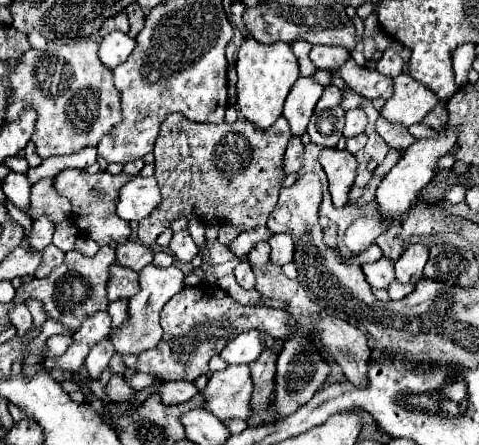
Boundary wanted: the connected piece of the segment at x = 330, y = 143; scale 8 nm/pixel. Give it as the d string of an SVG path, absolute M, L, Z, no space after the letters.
M335 85L325 87L313 115L309 121L309 137L311 143L321 147L335 147L343 137L343 121L345 111L341 107L341 91Z

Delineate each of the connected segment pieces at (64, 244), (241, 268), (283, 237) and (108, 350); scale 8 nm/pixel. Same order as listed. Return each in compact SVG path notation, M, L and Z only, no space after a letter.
M61 221L57 223L55 227L55 235L53 235L53 245L59 247L61 251L71 251L75 249L75 241L77 241L77 235L79 235L79 229L73 221Z
M243 261L243 263L239 263L239 265L235 267L235 279L237 279L237 283L239 283L241 287L253 289L253 285L255 285L255 275L253 275L253 269L251 269L251 265L249 265L247 261Z
M279 233L269 239L269 245L271 245L271 263L285 265L293 261L293 255L295 255L293 237L289 237L287 233Z
M101 341L101 345L93 347L93 351L89 353L89 357L85 361L89 377L91 379L99 379L103 375L103 371L107 369L111 357L113 357L113 347L107 341Z

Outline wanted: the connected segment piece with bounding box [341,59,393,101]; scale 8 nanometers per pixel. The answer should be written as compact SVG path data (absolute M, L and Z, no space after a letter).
M353 59L345 63L345 71L341 69L341 77L351 89L367 99L383 97L385 101L389 101L393 97L393 79L377 73L375 69L359 67Z

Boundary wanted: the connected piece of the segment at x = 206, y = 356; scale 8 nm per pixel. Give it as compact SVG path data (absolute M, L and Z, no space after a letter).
M199 283L195 287L181 289L169 299L165 309L161 311L161 327L163 327L163 339L159 341L157 349L139 355L137 371L149 373L167 383L167 381L195 381L197 377L205 375L209 359L219 355L223 345L245 329L261 329L267 331L275 341L281 341L289 331L291 333L295 331L297 321L293 319L291 313L281 309L239 305L231 295L223 293L223 289Z

